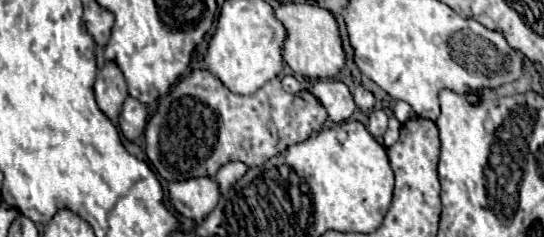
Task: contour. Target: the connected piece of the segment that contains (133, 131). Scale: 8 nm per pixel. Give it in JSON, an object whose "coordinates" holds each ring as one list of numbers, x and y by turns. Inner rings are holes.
{"coordinates":[[126,98,122,112,120,112,120,130,126,136,126,140,134,142,144,134,148,120,148,110,144,104,140,104,136,98]]}

